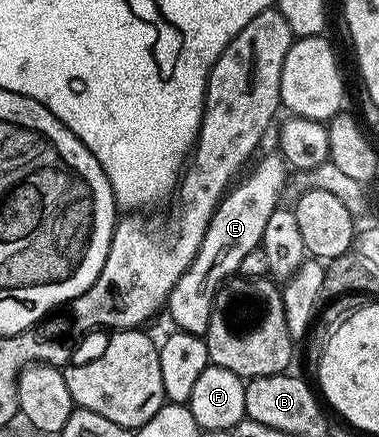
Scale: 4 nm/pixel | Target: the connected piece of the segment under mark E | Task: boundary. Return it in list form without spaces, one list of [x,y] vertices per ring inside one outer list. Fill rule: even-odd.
[[[267,155],[260,161],[259,167],[253,167],[250,168],[252,171],[248,179],[240,178],[220,199],[209,221],[209,229],[205,229],[201,249],[197,249],[197,257],[193,257],[189,269],[181,273],[177,285],[173,285],[169,293],[165,311],[166,314],[171,314],[174,326],[178,330],[206,336],[215,294],[226,280],[238,272],[241,261],[245,261],[245,253],[253,253],[262,244],[269,216],[280,206],[283,182],[289,174],[289,168],[283,162],[282,155]]]

